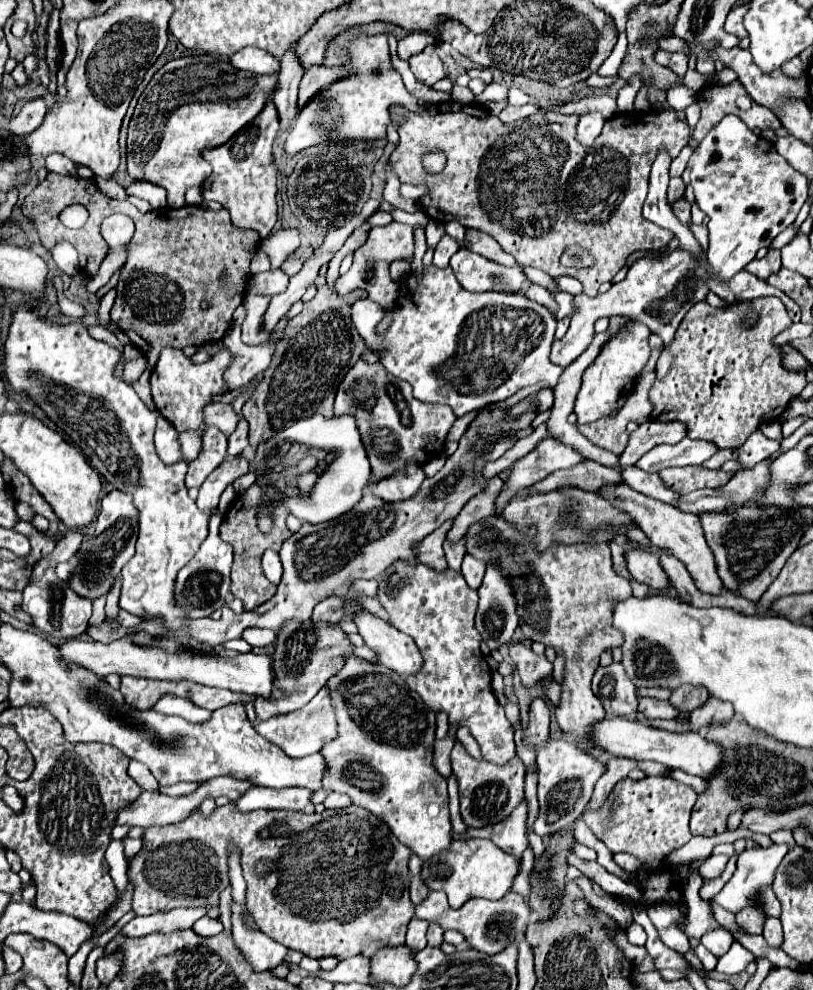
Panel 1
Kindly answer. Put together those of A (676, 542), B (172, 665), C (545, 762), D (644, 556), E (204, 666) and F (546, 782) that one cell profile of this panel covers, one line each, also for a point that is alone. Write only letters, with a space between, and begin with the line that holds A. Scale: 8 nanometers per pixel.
A
B E
C F
D

